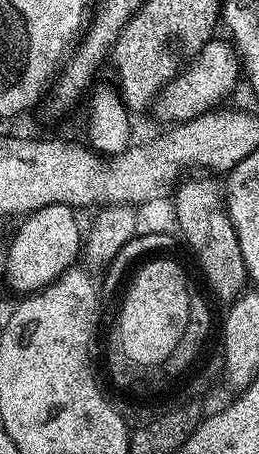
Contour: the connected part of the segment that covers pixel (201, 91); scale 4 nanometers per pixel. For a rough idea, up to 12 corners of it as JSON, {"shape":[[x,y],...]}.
{"shape":[[212,40],[155,95],[163,124],[220,105],[241,82],[230,41]]}

